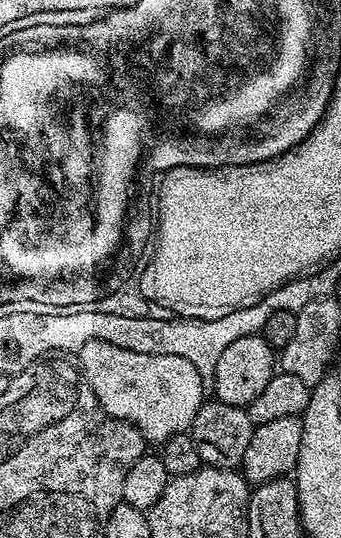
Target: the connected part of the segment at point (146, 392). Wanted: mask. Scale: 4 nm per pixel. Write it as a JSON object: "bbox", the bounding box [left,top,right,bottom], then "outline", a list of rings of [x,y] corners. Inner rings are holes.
{"bbox":[77,340,205,444],"outline":[[[93,340],[86,342],[77,351],[77,358],[79,358],[78,365],[81,367],[83,379],[87,381],[89,388],[97,396],[101,408],[114,418],[131,422],[141,432],[144,443],[162,444],[173,436],[188,433],[197,412],[204,404],[205,379],[199,375],[197,368],[189,360],[185,360],[185,356],[133,352],[129,348],[117,348],[117,344]]]}

